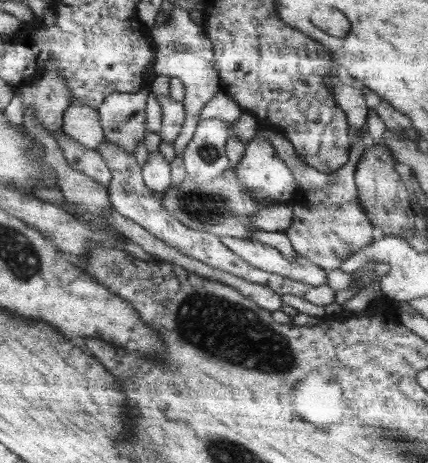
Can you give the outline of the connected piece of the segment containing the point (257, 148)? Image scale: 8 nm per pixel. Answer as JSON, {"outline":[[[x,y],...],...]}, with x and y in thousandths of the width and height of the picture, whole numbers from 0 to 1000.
{"outline":[[[605,274],[593,296],[575,309],[570,335],[561,352],[547,361],[547,369],[586,423],[610,443],[610,451],[636,438],[680,434],[680,423],[699,400],[678,363],[647,337],[614,276]]]}

